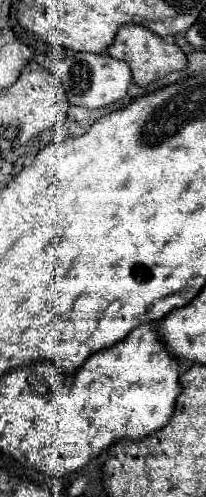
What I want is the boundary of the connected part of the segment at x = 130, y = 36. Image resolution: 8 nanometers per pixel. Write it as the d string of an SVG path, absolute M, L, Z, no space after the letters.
M128 24L128 26L122 26L112 42L112 46L108 48L108 54L112 58L118 58L118 60L124 60L130 64L132 68L132 78L138 86L146 88L150 82L158 80L158 78L164 78L166 74L170 72L176 72L176 70L182 70L186 68L188 60L186 60L186 54L176 46L176 44L168 44L166 40L162 40L160 36L152 34L150 30L146 30L144 26L136 26L136 24Z

